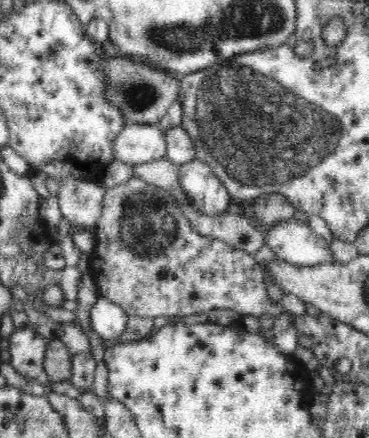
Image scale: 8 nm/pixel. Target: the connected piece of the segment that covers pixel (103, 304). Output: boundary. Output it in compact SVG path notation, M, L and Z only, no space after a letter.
M98 296L95 303L91 308L91 329L104 340L121 336L127 329L126 311L105 297Z

